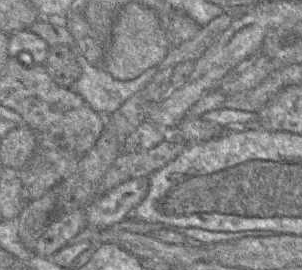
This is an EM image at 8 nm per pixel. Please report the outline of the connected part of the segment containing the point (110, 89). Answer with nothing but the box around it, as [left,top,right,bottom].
[69,54,158,116]

